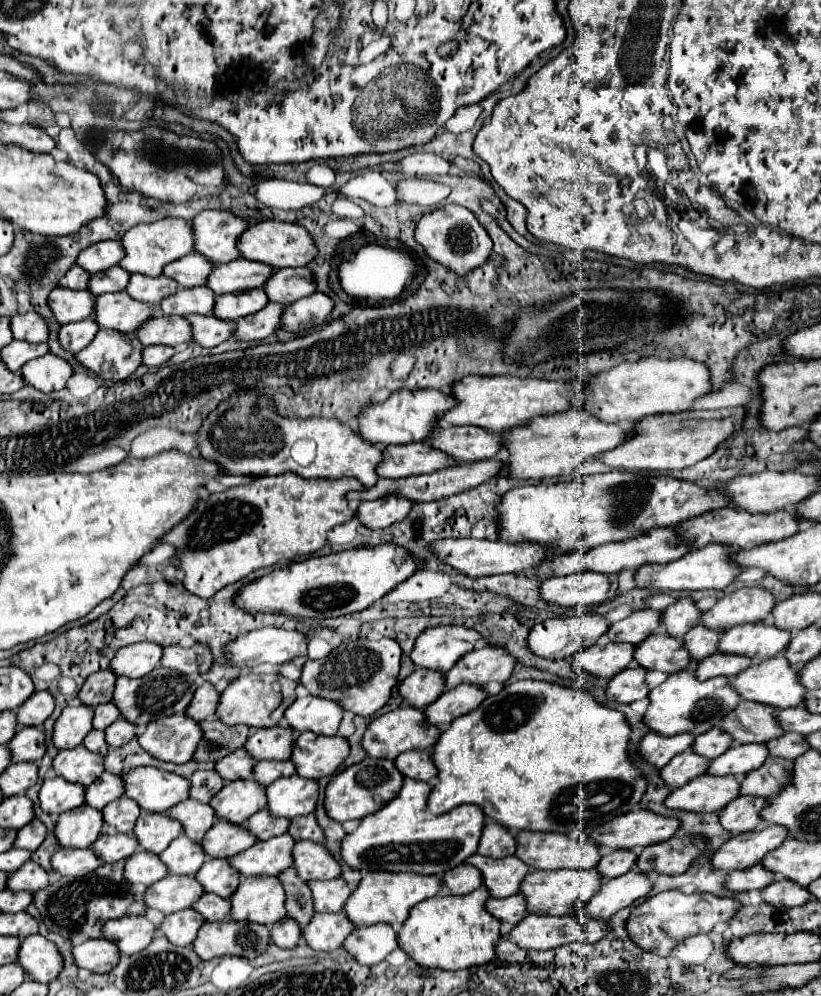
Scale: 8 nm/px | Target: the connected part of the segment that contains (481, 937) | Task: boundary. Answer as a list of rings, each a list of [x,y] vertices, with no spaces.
[[[477,888],[463,898],[451,898],[451,894],[437,894],[419,902],[409,912],[407,922],[397,932],[399,948],[419,964],[421,968],[439,968],[439,970],[463,970],[471,966],[481,966],[493,960],[495,942],[499,936],[499,922],[483,910],[483,902],[487,902],[487,890]]]

